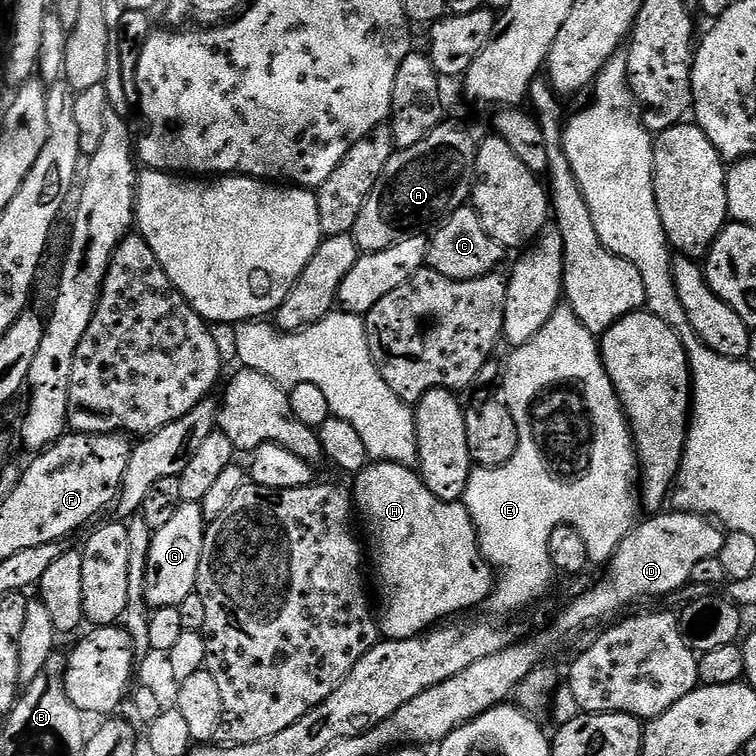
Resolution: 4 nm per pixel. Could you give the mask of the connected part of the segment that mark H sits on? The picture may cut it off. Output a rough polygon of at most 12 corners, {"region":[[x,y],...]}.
{"region":[[372,462],[372,535],[378,627],[405,640],[491,597],[460,502]]}

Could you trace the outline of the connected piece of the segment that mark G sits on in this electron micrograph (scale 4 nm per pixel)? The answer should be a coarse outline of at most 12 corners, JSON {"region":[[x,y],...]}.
{"region":[[199,504],[153,531],[149,608],[196,590],[205,531]]}

